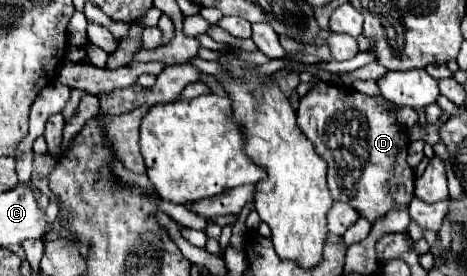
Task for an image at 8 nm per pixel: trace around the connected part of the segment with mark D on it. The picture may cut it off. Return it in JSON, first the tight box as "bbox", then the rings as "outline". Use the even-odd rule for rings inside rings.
{"bbox":[297,82,413,224],"outline":[[[317,82],[299,102],[297,124],[301,132],[313,142],[315,152],[327,162],[327,188],[333,200],[351,204],[359,216],[371,224],[385,218],[391,210],[407,210],[413,200],[413,168],[407,164],[407,130],[397,122],[397,106],[381,96],[365,96],[353,88]]]}

